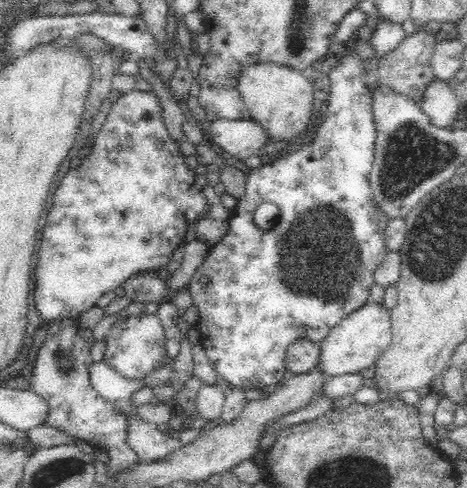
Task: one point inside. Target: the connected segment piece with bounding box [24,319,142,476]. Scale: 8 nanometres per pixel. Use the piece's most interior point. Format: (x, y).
(59, 375)

